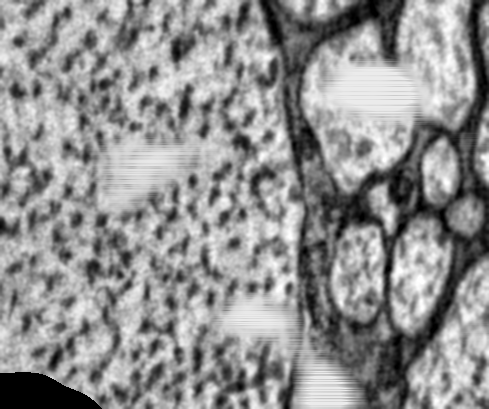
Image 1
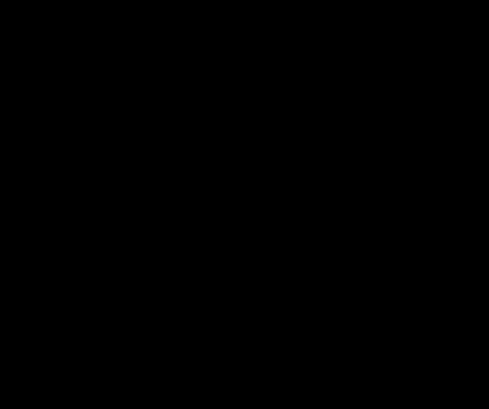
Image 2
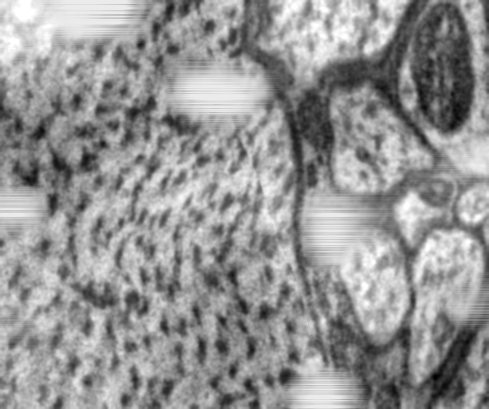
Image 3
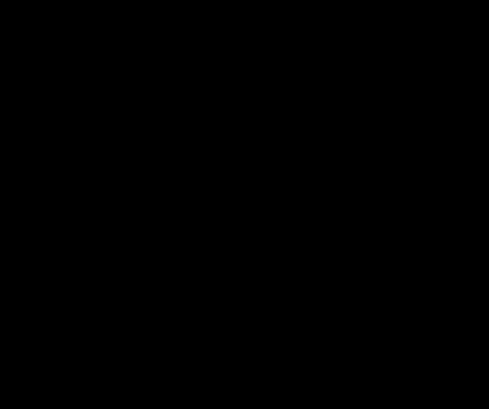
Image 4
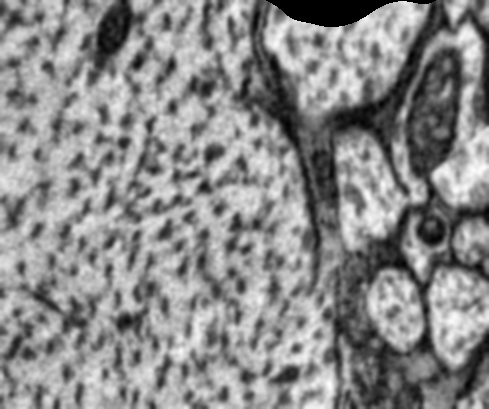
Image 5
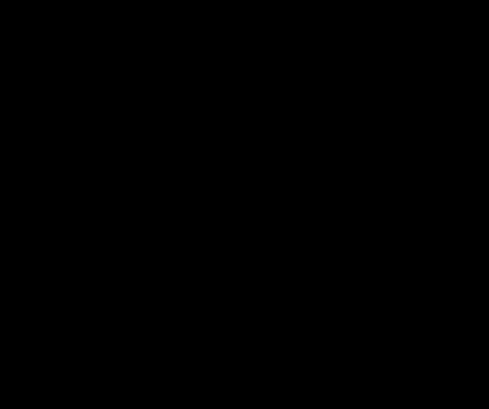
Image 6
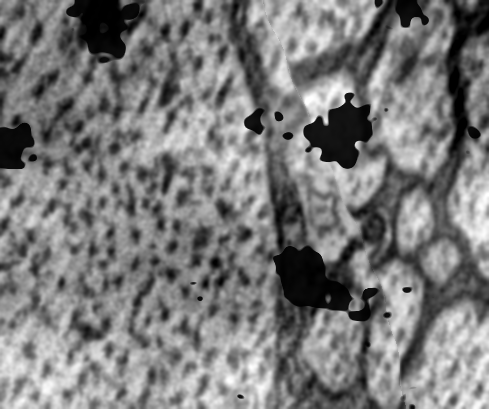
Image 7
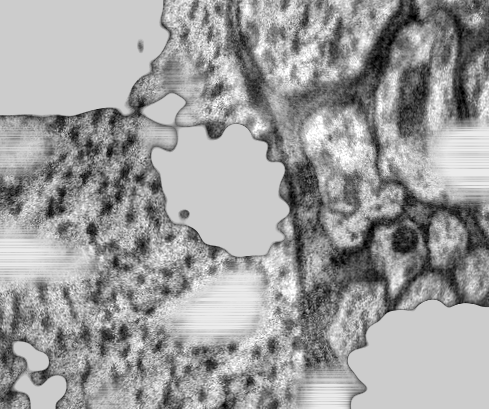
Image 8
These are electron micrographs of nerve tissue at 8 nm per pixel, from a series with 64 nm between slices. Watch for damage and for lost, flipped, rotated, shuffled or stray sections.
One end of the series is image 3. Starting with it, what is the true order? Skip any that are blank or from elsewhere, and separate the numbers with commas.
3, 5, 8, 7, 1

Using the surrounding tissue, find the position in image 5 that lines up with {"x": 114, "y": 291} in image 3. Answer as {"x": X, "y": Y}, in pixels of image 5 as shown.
{"x": 104, "y": 313}

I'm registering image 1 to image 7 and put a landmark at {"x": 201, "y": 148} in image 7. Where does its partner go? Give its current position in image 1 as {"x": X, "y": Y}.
{"x": 218, "y": 83}

